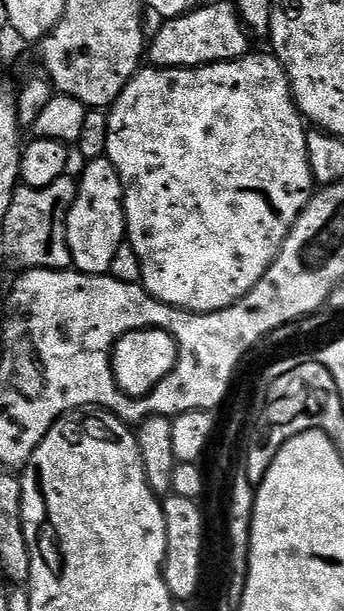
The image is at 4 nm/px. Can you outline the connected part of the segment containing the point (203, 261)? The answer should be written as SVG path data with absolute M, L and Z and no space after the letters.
M249 53L243 59L230 59L227 63L206 63L203 67L154 67L145 66L136 72L122 94L112 104L107 112L108 118L108 147L106 157L118 169L120 180L124 186L124 221L126 224L126 241L134 249L134 253L138 253L138 261L142 265L142 286L144 290L149 291L158 301L162 301L171 307L177 307L180 311L191 311L193 315L209 315L215 311L221 311L227 307L233 307L235 303L248 296L254 289L254 285L258 285L258 281L262 281L262 277L270 269L270 265L278 257L278 253L282 249L282 245L286 241L286 237L290 233L290 229L298 221L298 217L303 213L308 202L312 200L314 194L314 180L312 178L312 169L310 167L310 157L308 156L308 131L306 130L305 120L300 114L300 110L296 108L296 100L292 97L292 86L288 84L288 75L284 72L284 66L280 64L275 54L255 55Z

